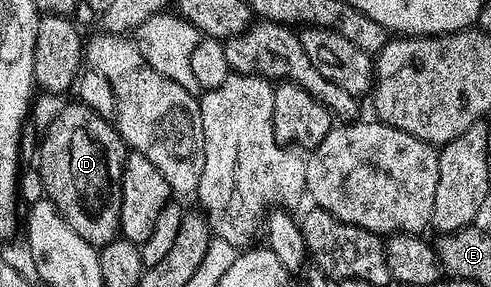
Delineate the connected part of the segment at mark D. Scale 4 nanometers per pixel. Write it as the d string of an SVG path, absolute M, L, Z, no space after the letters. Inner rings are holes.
M79 102L65 103L58 118L51 122L48 129L42 132L44 141L39 141L38 155L40 163L38 169L44 183L44 195L52 204L86 238L86 242L97 246L109 244L110 241L120 236L120 207L122 206L122 194L120 183L122 182L122 170L126 145L124 139L117 132L115 123L106 117L100 117L92 109Z

